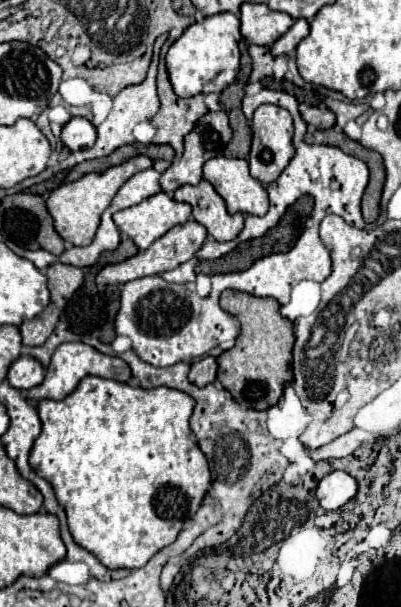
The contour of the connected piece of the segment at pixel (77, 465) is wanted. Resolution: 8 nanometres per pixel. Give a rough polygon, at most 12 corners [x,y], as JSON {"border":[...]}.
{"border":[[82,378],[30,466],[78,546],[142,568],[210,486],[180,390]]}

